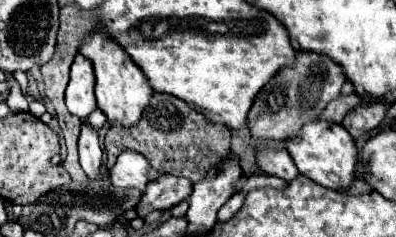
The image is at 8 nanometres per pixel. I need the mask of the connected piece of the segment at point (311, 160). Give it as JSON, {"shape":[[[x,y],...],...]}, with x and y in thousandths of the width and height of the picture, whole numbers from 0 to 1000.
{"shape":[[[785,506],[760,540],[760,574],[745,574],[740,591],[715,599],[725,641],[735,650],[750,717],[785,751],[790,768],[841,793],[841,802],[871,802],[881,793],[891,743],[896,743],[896,692],[902,692],[902,624],[866,523],[831,523],[831,506]]]}

